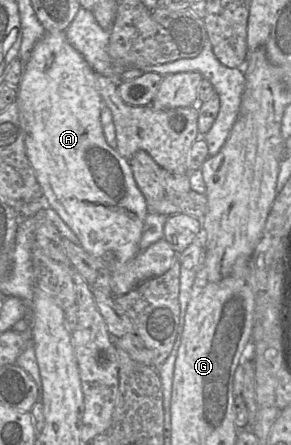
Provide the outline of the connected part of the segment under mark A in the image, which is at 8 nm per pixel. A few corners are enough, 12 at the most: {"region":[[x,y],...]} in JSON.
{"region":[[45,32],[16,102],[43,200],[113,266],[148,210],[97,76]]}

